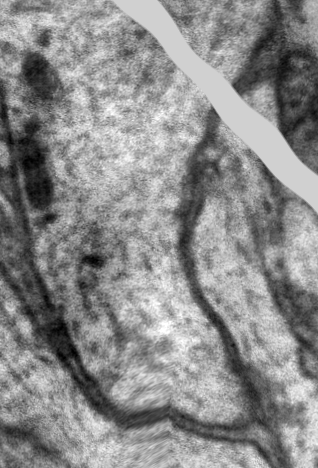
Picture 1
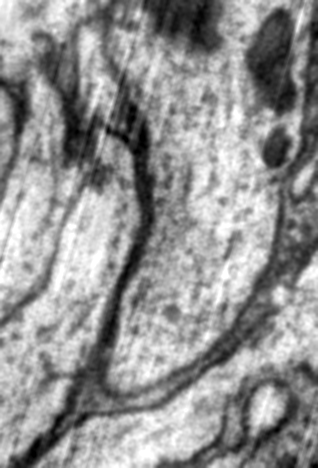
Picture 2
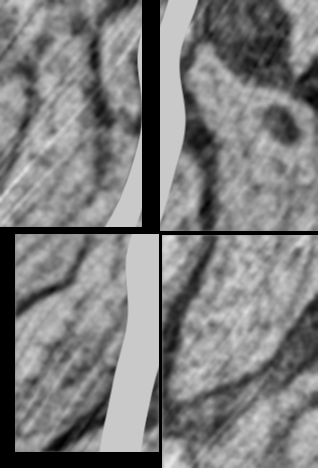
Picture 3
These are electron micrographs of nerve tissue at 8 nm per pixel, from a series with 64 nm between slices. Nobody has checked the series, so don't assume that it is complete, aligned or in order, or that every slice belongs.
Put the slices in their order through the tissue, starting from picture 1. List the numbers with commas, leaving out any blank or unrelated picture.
1, 2, 3

